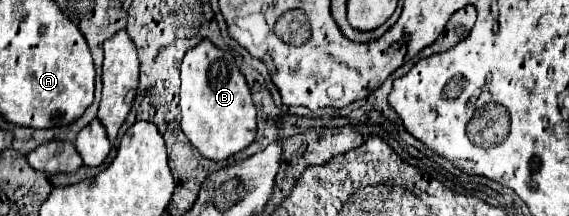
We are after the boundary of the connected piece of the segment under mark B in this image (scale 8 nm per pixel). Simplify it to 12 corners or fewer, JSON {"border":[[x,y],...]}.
{"border":[[209,40],[181,62],[181,128],[209,160],[247,148],[255,106]]}

